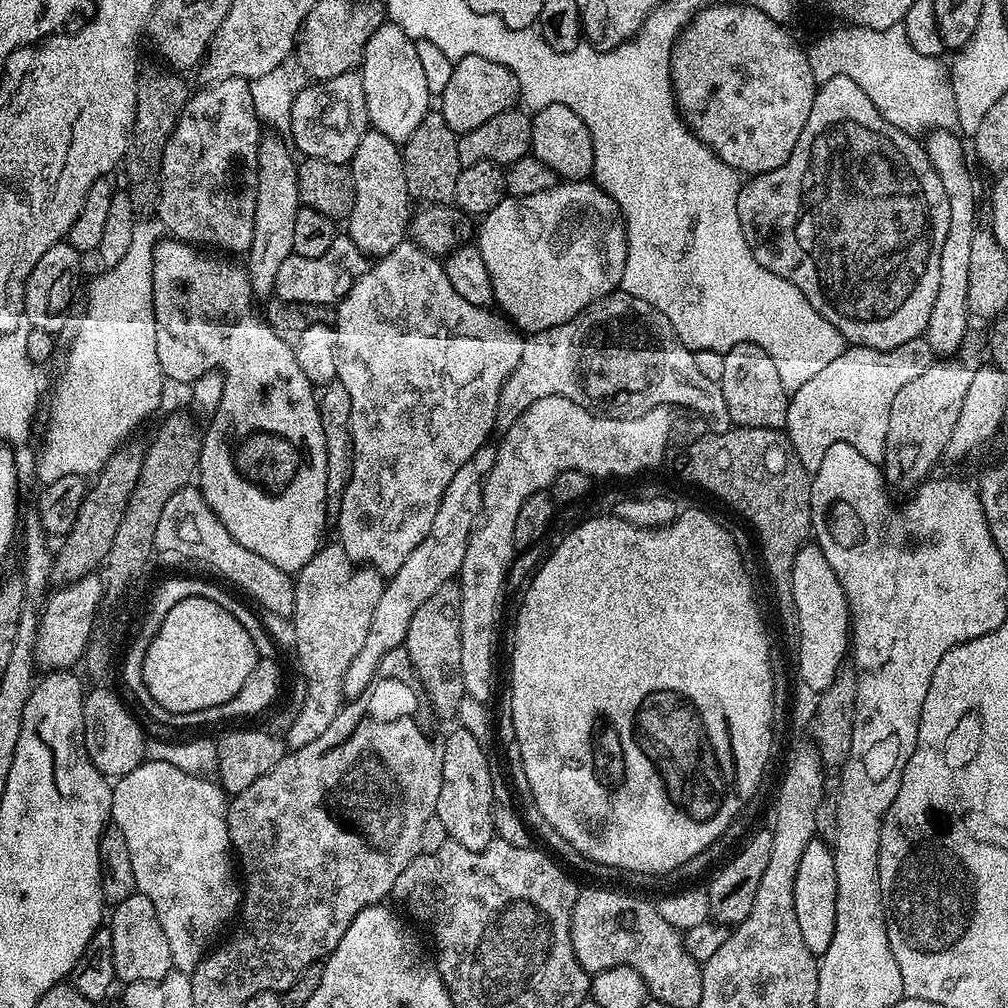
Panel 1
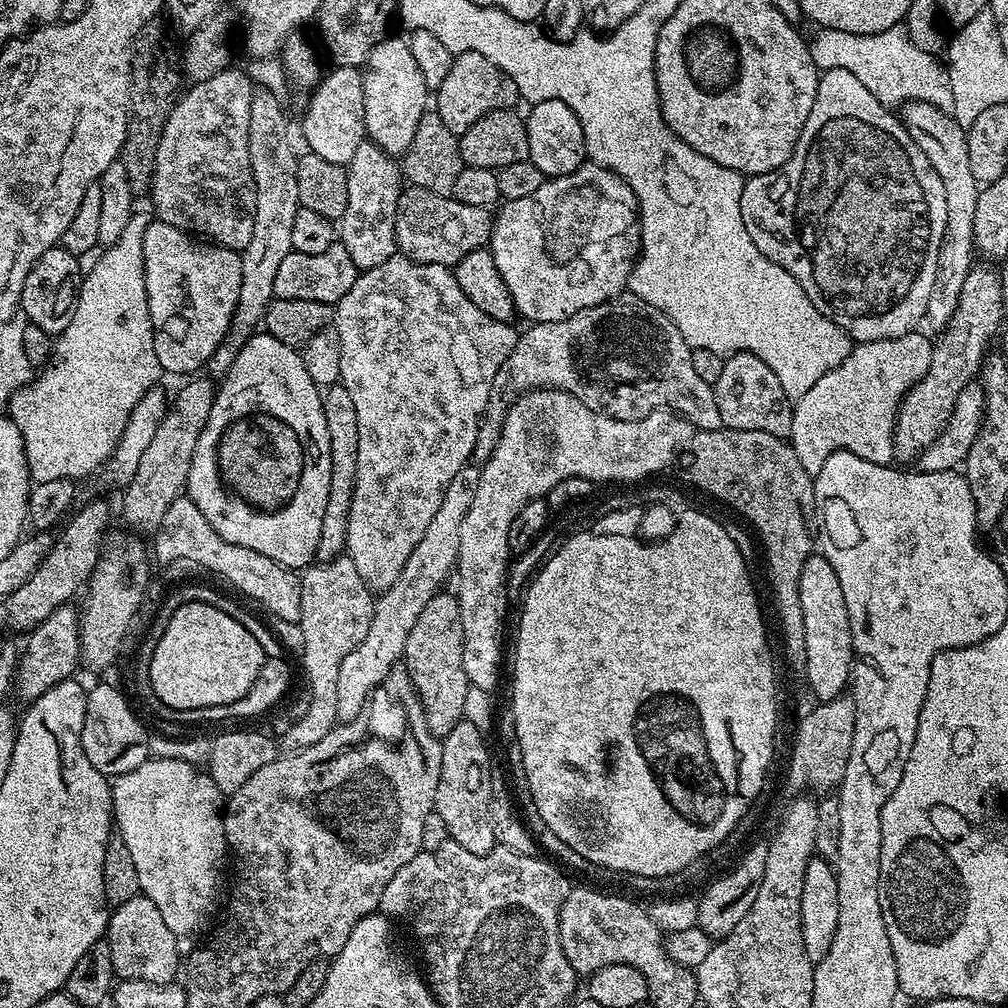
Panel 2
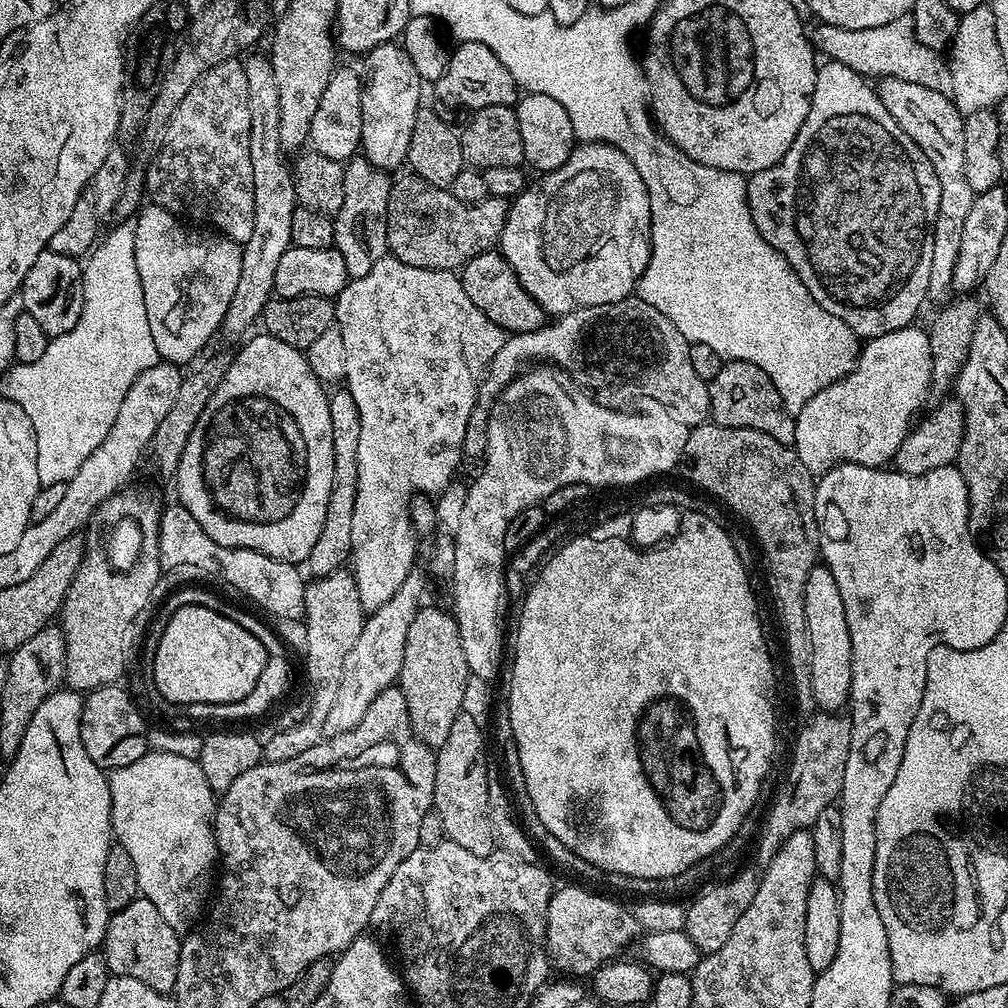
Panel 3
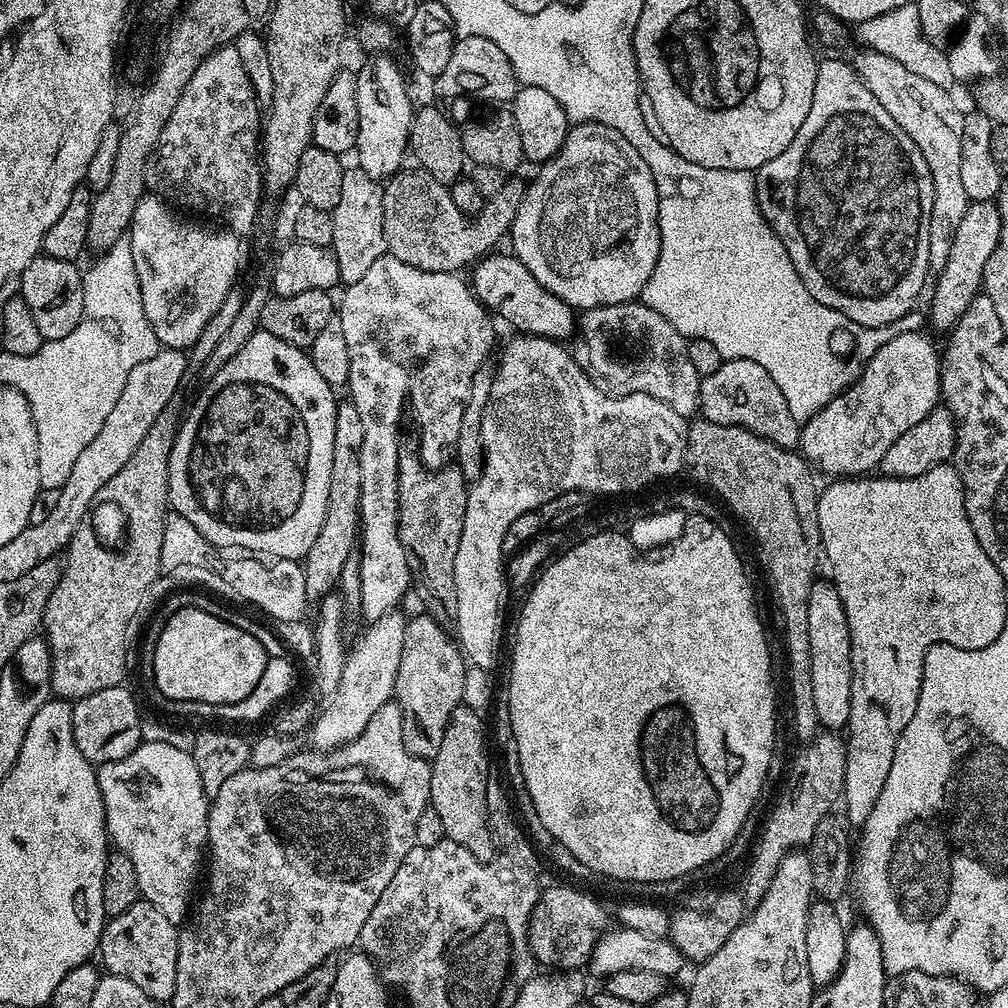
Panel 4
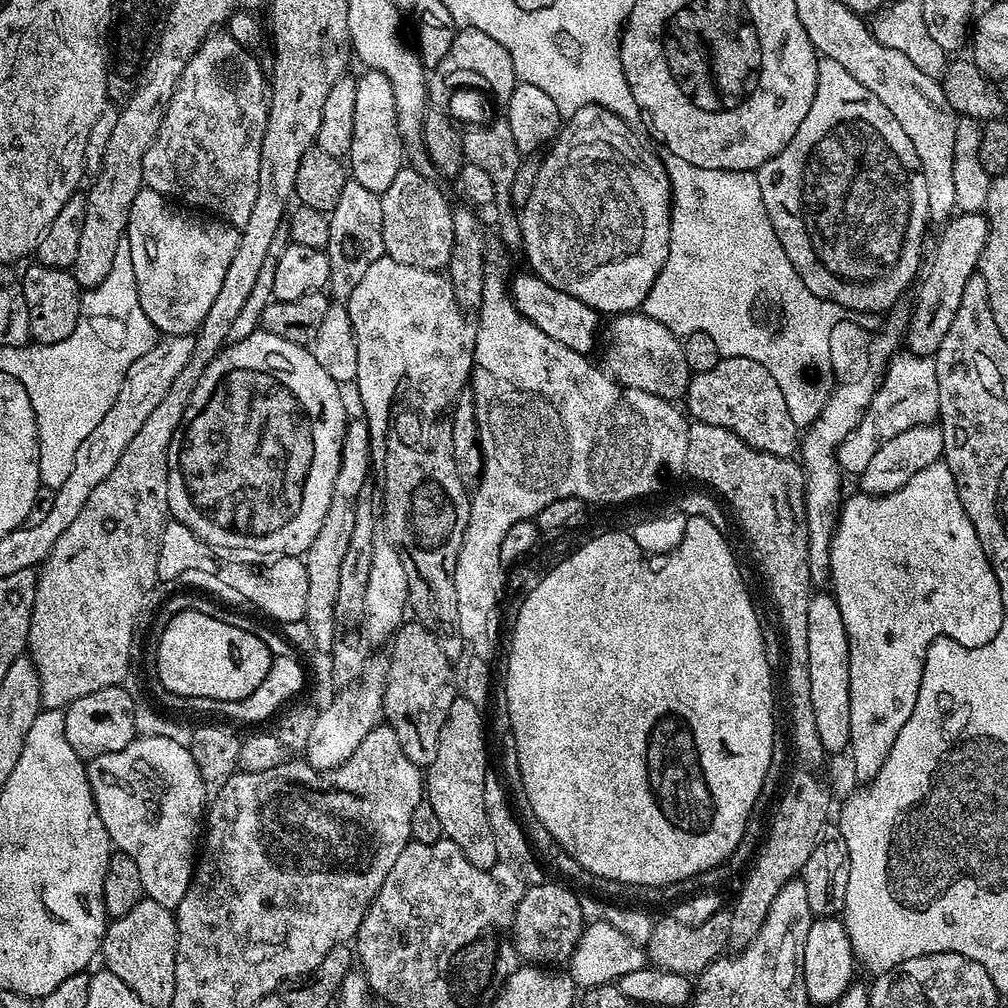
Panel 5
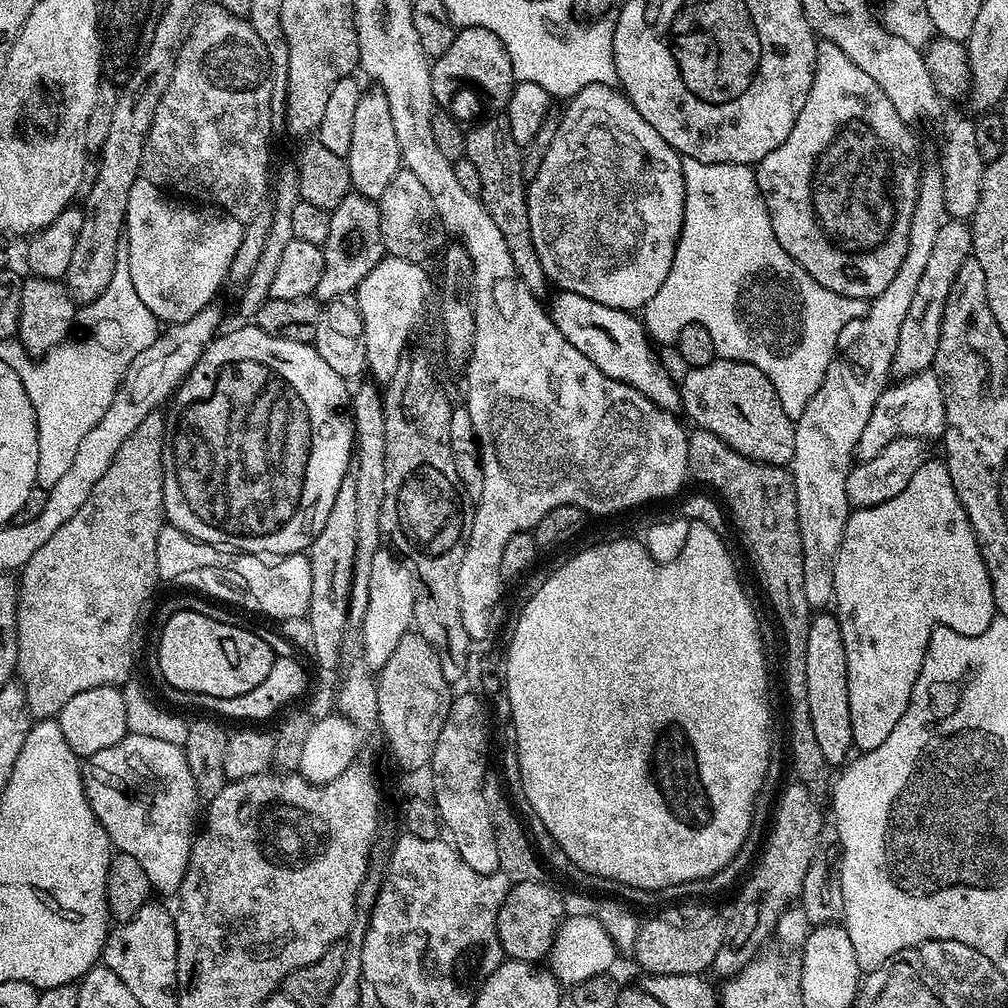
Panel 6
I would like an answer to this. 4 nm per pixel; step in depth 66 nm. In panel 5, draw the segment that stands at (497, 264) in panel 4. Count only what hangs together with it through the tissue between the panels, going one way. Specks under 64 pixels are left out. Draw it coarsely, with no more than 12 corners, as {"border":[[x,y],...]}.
{"border":[[528,270],[511,277],[518,311],[542,334],[591,353],[602,320]]}

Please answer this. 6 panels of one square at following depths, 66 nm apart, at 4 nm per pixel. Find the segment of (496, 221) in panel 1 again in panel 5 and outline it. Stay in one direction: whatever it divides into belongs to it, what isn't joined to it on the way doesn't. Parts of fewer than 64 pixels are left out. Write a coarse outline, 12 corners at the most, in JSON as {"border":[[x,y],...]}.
{"border":[[582,106],[519,213],[527,267],[635,312],[668,257],[664,161]]}

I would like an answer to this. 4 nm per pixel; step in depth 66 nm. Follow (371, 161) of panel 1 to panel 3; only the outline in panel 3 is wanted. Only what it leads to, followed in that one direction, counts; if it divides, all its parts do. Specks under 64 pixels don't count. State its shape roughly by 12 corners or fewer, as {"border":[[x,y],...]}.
{"border":[[344,164],[333,245],[353,280],[389,255],[393,177]]}

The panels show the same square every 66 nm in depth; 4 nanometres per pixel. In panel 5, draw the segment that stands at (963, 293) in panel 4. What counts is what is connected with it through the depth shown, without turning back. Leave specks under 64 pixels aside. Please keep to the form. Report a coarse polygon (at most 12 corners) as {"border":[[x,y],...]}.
{"border":[[984,212],[953,215],[919,281],[907,347],[935,357],[977,275]]}

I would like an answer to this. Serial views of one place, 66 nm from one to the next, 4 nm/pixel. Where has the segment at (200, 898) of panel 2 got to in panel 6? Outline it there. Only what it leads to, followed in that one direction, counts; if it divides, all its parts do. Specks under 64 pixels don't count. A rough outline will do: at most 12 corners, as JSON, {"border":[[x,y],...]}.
{"border":[[183,747],[87,757],[88,804],[157,893],[179,893],[202,797]]}

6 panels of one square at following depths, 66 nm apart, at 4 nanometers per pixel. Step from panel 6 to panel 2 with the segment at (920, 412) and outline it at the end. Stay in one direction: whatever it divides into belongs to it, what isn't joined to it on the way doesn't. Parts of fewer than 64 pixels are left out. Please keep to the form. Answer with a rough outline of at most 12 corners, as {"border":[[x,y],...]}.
{"border":[[913,330],[857,343],[794,401],[806,474],[838,451],[893,463],[900,403],[930,367]]}

